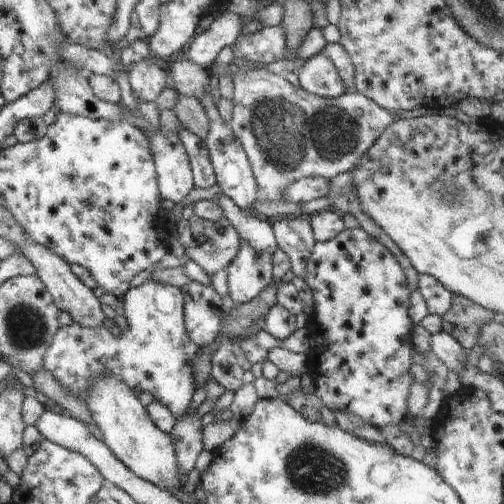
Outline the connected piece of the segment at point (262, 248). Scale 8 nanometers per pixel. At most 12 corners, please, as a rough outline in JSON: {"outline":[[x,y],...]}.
{"outline":[[230,198],[215,201],[240,239],[268,256],[279,248],[273,224]]}

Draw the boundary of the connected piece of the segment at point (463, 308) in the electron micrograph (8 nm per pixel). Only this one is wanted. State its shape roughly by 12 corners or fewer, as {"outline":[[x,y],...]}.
{"outline":[[454,295],[442,331],[470,352],[494,312]]}

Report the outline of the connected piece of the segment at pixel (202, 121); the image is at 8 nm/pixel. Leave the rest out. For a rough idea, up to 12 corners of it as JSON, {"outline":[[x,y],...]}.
{"outline":[[178,94],[173,111],[180,123],[202,140],[208,118],[192,96]]}

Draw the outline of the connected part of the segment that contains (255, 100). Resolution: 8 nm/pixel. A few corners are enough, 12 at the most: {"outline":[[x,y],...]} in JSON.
{"outline":[[265,68],[230,74],[257,199],[358,166],[394,114]]}

